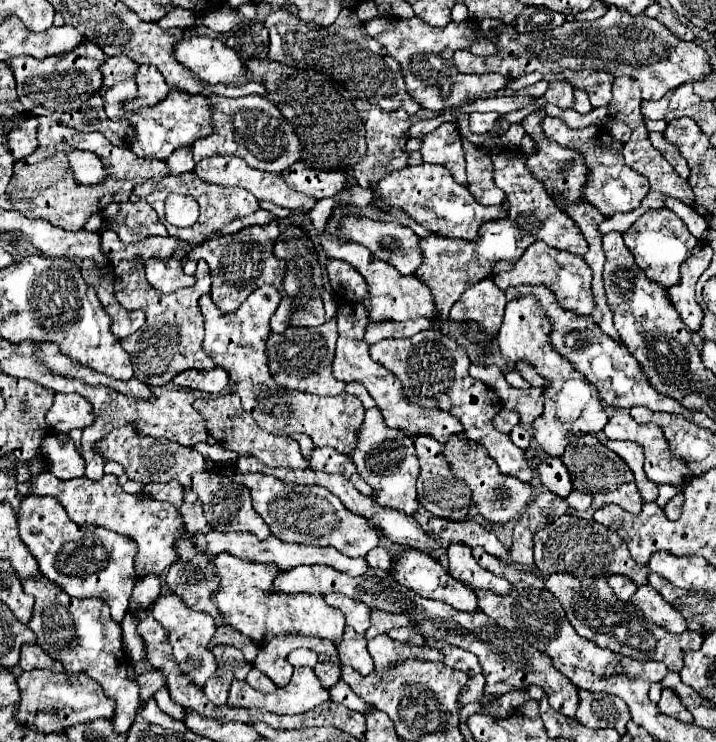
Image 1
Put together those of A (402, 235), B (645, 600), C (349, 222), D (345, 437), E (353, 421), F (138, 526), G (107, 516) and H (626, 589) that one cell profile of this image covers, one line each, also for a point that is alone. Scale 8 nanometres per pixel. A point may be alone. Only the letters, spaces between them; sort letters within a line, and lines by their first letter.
A C
B
D E
F G
H

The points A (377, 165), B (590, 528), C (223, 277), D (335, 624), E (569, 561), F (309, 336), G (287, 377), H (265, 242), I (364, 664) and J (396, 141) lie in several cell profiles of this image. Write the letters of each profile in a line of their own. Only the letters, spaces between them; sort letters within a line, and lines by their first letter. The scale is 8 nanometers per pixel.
A J
B E
C H
D
F G
I

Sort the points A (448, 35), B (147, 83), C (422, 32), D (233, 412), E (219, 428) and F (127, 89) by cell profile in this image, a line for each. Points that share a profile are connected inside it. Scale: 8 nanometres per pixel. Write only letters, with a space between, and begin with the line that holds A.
A C
B
D E
F

